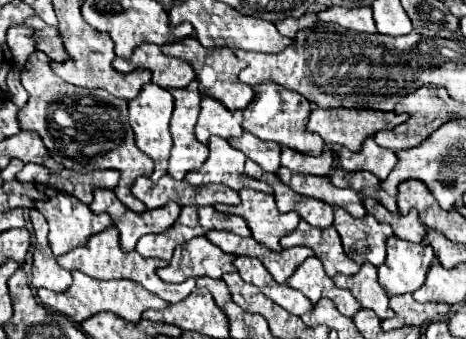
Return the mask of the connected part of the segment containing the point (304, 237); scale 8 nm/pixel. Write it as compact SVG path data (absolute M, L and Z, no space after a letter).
M300 221L298 227L284 235L280 239L280 245L284 249L288 247L296 247L296 245L304 245L316 251L316 257L324 263L324 271L328 277L336 277L336 275L354 275L360 271L360 265L354 263L352 259L348 259L348 255L342 249L340 243L340 235L334 227L328 229L318 229L308 225L306 221Z

